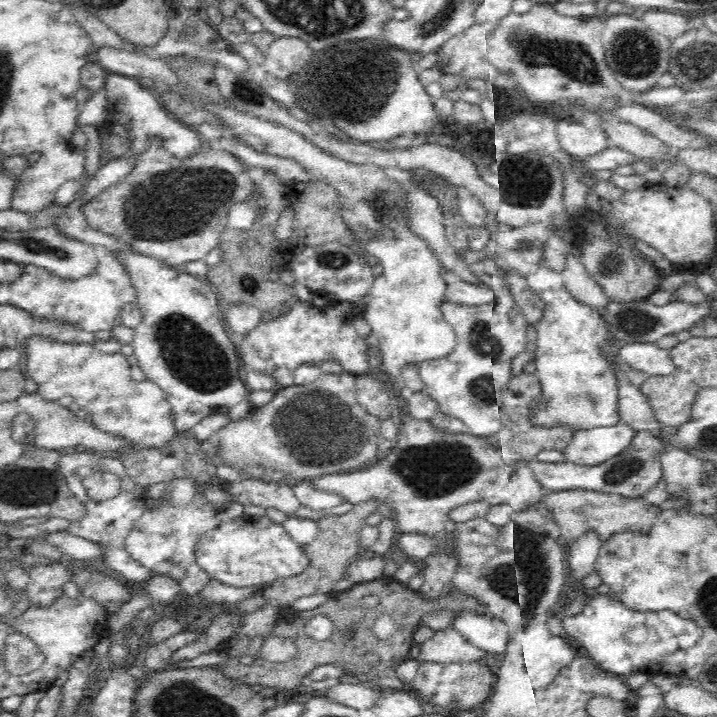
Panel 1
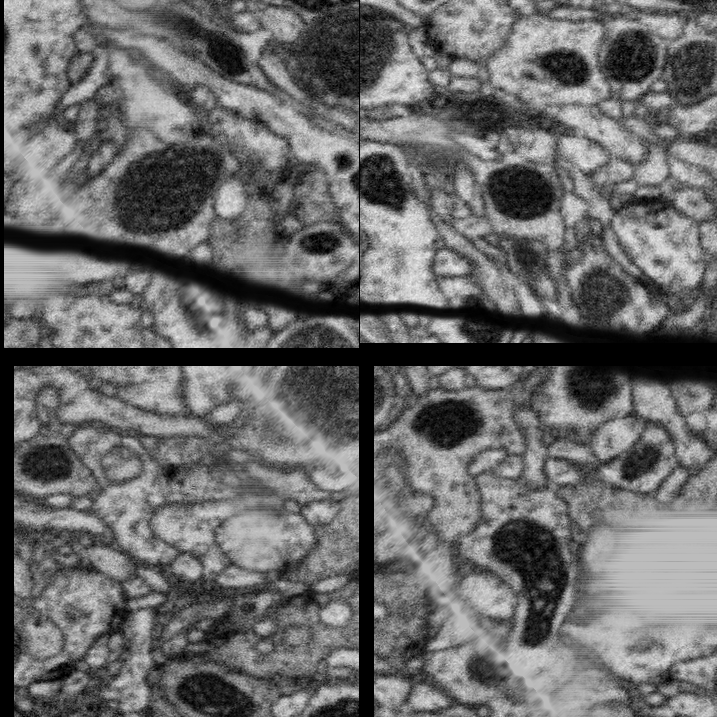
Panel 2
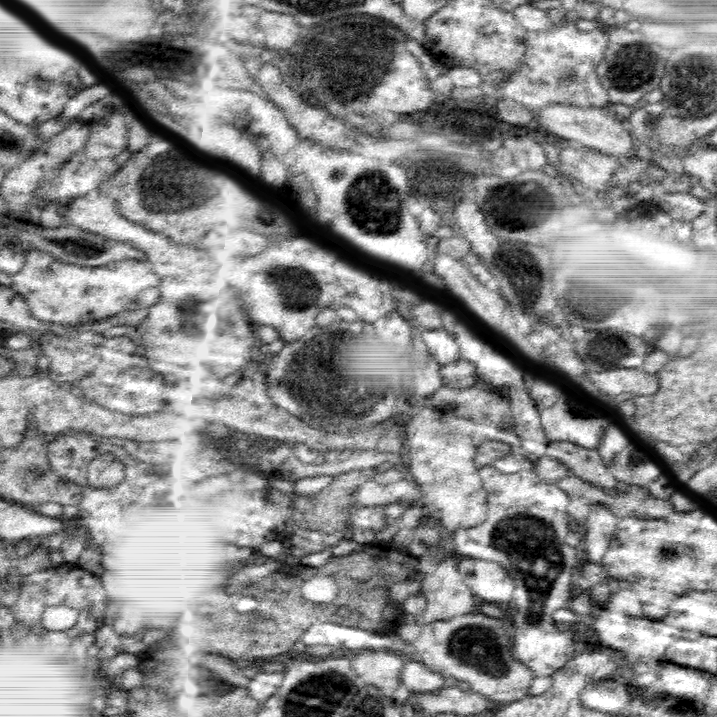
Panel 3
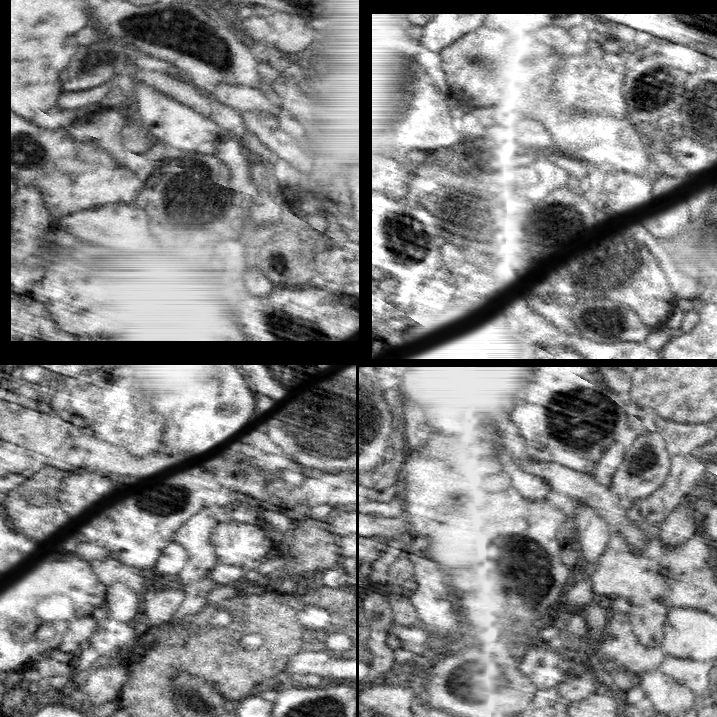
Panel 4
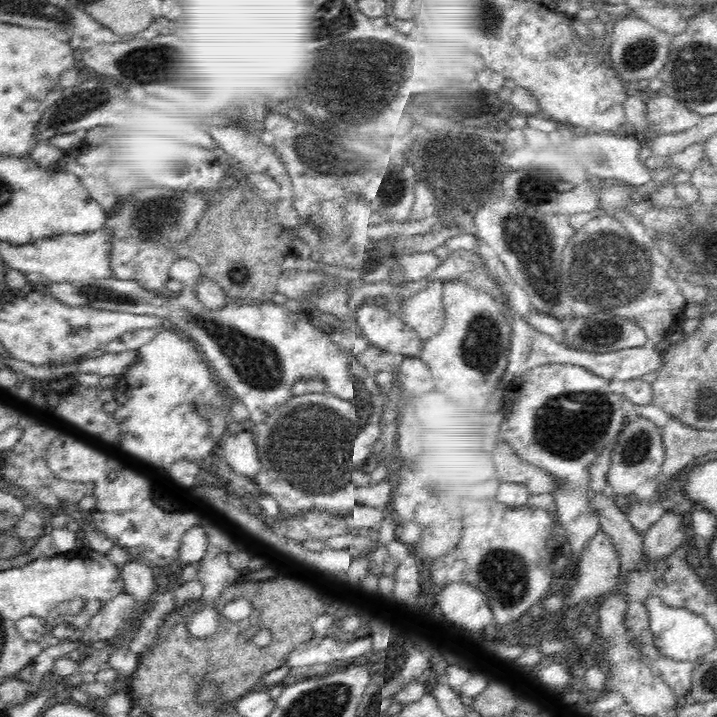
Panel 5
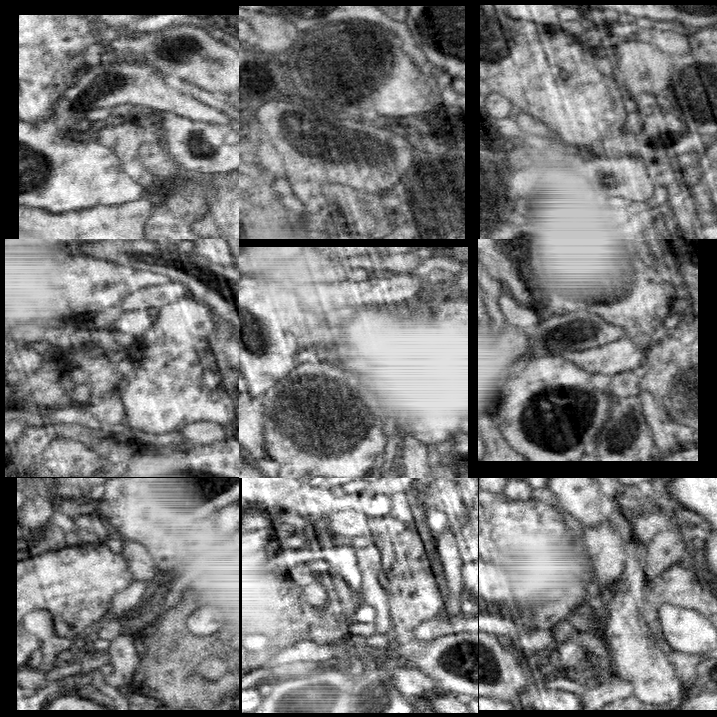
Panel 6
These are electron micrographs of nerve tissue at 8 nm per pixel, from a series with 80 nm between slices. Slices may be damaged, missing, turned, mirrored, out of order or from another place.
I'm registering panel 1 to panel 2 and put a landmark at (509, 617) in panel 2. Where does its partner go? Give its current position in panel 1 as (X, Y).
(501, 646)

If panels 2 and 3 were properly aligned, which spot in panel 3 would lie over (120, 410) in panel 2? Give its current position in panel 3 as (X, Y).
(105, 418)

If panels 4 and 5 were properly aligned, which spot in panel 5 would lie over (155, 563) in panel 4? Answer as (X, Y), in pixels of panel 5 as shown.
(171, 556)

